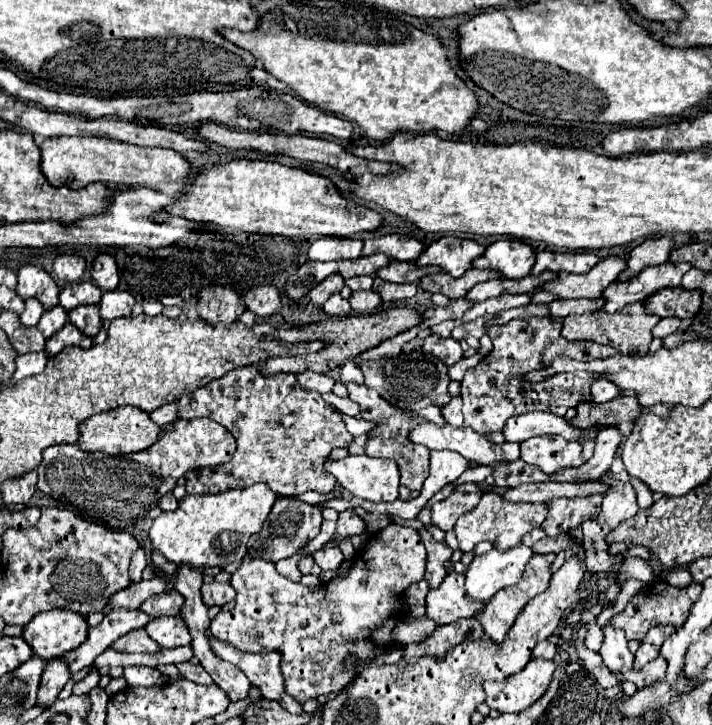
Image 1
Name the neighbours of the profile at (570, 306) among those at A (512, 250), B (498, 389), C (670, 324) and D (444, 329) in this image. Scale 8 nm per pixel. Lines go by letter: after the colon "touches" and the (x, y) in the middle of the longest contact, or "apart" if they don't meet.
A: apart
B: touches (556, 318)
C: apart
D: apart

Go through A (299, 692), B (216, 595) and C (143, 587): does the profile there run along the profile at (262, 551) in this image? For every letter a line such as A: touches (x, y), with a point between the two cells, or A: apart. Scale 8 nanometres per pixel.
A: touches (261, 558)
B: apart
C: apart

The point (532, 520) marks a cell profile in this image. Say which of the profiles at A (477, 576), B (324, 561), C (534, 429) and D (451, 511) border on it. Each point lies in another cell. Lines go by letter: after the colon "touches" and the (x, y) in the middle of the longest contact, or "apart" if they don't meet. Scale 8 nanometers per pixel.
A: touches (507, 550)
B: apart
C: apart
D: touches (467, 511)

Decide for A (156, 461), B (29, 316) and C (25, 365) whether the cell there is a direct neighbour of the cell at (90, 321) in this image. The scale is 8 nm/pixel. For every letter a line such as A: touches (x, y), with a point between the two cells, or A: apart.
A: apart
B: apart
C: apart

